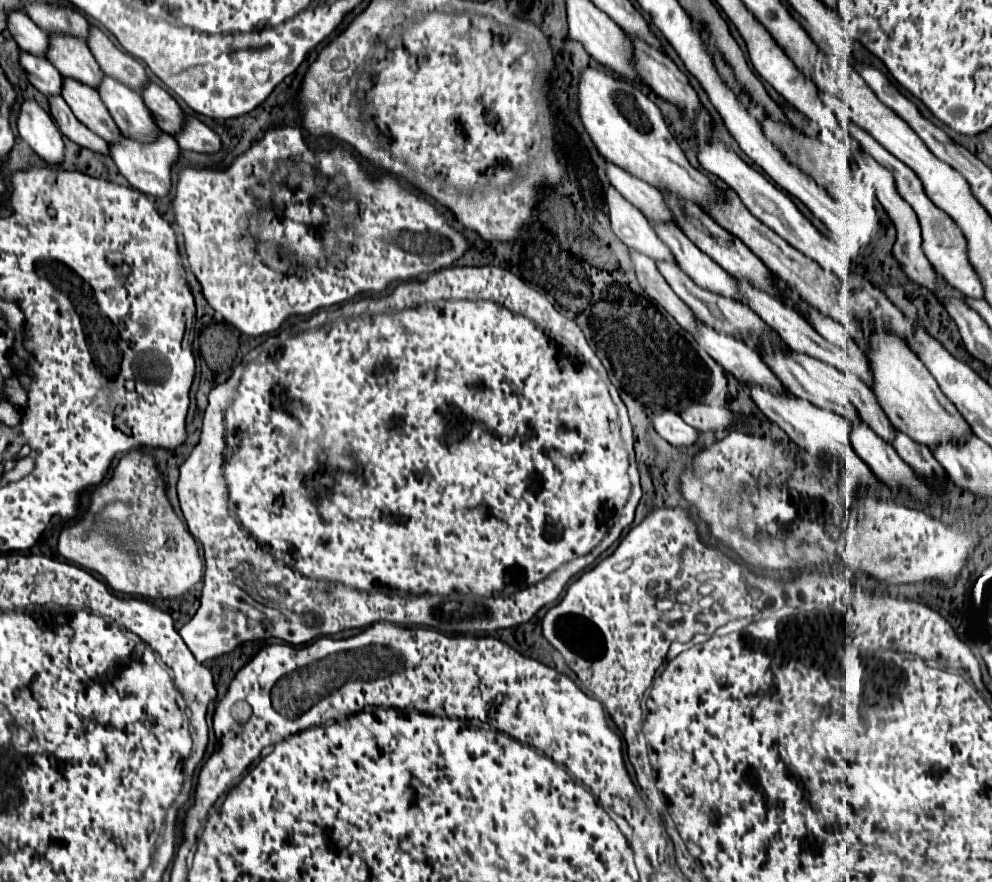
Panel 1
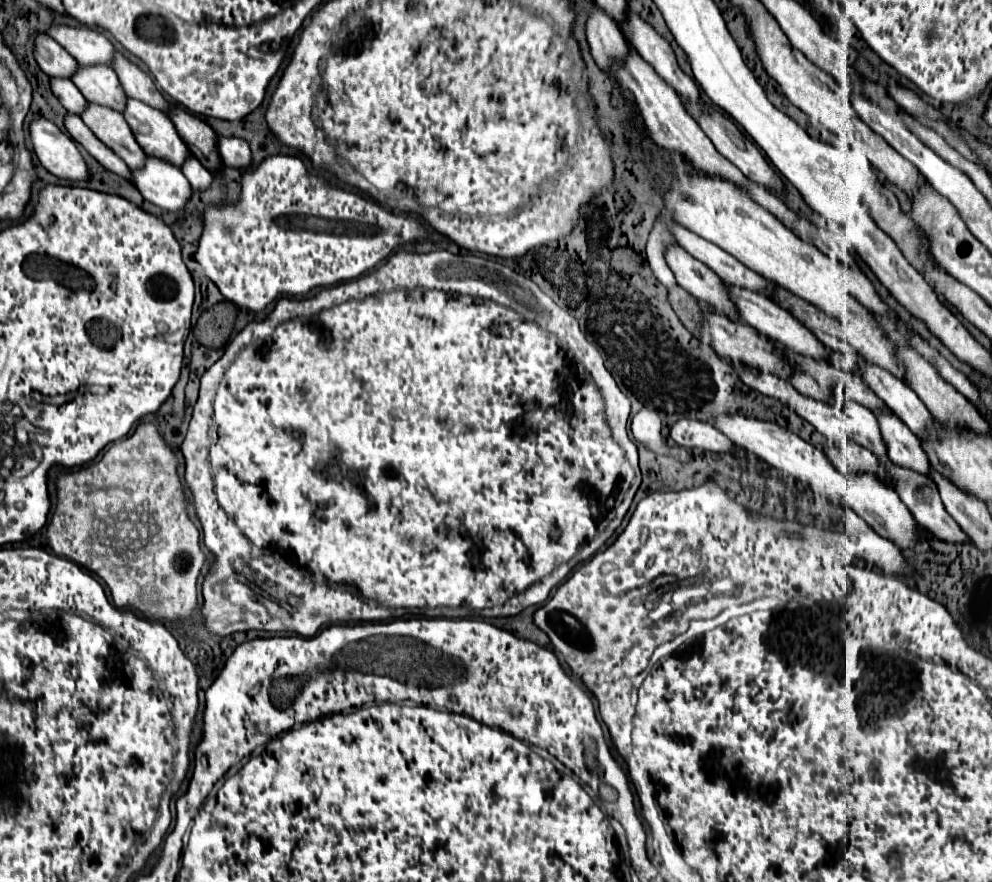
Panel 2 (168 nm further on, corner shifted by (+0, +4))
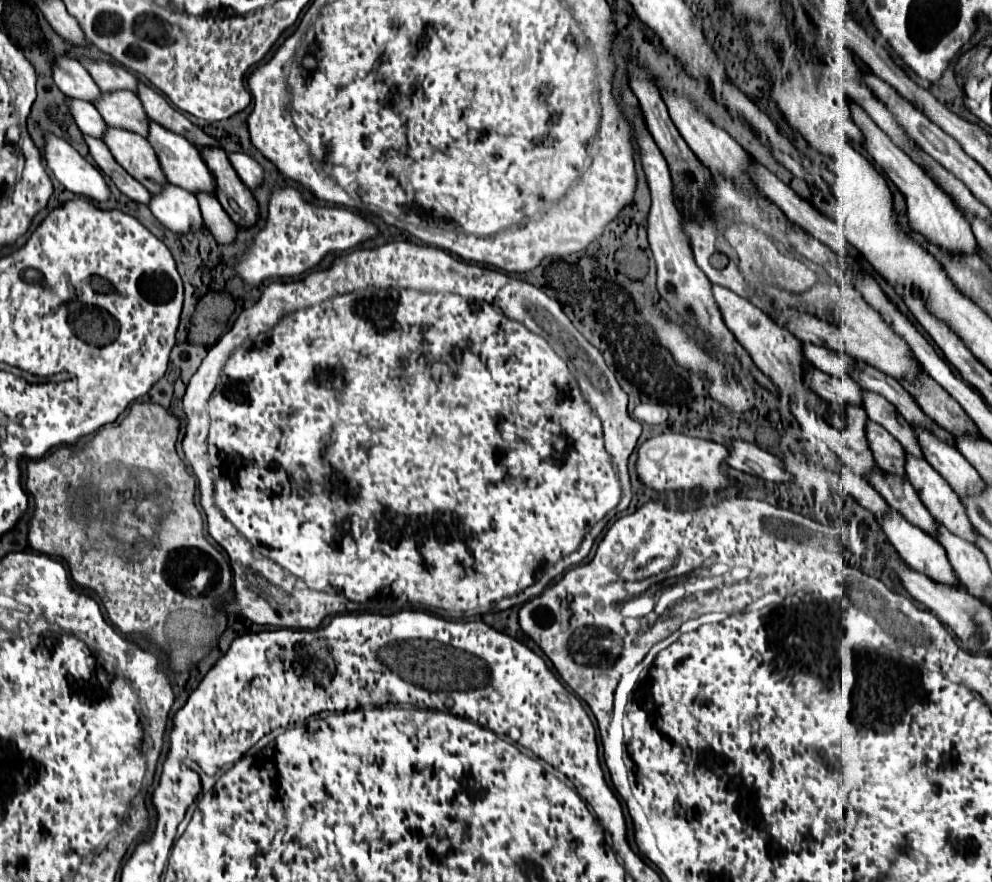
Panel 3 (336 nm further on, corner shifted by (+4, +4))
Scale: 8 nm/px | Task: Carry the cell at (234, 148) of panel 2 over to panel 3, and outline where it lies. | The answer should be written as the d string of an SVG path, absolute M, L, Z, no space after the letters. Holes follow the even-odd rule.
M233 152L233 154L229 154L229 162L247 188L255 188L261 184L263 168L251 156L247 156L243 152Z

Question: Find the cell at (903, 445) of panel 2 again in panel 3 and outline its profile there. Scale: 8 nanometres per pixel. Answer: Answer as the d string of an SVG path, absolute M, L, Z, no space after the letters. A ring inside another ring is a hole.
M907 452L905 476L917 488L917 494L921 496L923 504L929 508L931 516L937 522L947 526L953 534L963 536L969 542L975 542L975 528L969 522L959 496L953 492L949 482L937 470L933 470L933 466L925 458L917 458Z

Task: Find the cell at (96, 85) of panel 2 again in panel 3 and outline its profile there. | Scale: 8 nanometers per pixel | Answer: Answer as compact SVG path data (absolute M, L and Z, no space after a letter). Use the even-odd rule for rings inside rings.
M129 90L101 92L101 96L93 104L103 116L107 126L117 126L117 128L147 136L147 124L145 124L147 114L139 98L135 96L135 92L129 92Z

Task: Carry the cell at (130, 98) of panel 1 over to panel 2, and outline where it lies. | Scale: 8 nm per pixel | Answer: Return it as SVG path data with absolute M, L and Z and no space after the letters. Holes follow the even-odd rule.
M129 98L123 116L129 122L139 146L149 152L149 156L167 160L177 168L185 164L187 156L191 156L191 150L181 140L175 124L165 112Z

